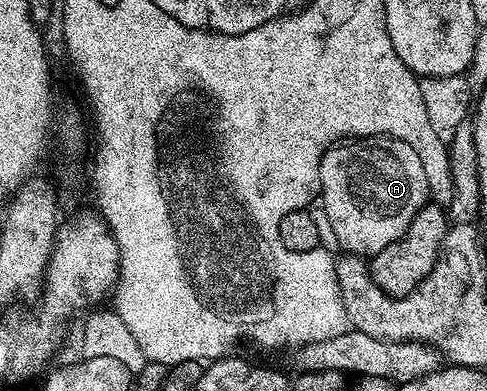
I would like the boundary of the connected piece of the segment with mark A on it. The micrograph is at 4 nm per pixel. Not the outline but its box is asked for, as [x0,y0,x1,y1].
[320,137,429,257]

